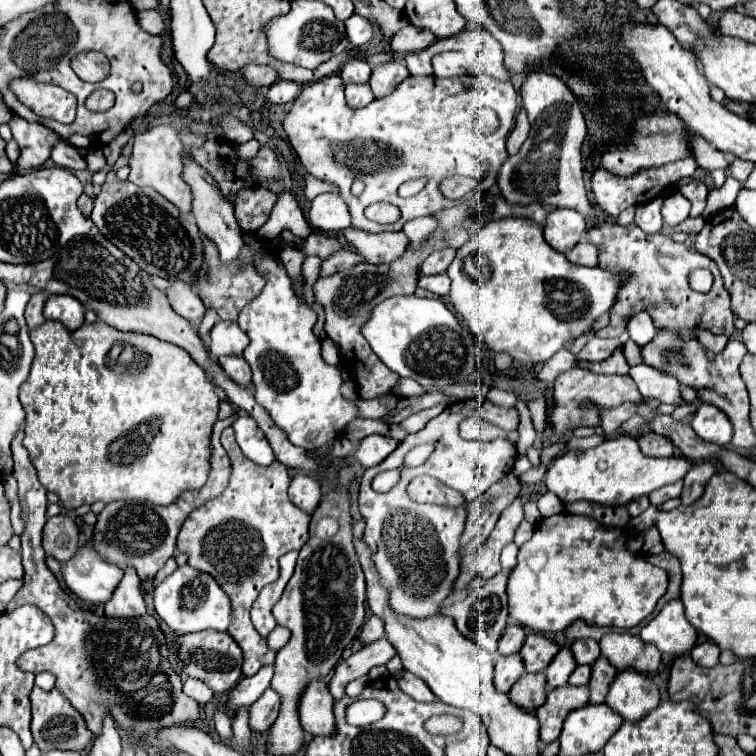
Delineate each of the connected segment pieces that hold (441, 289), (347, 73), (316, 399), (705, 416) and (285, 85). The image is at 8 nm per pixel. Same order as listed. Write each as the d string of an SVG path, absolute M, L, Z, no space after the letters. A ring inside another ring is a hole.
M441 273L441 275L431 275L431 277L419 277L419 287L439 295L439 297L445 297L449 295L449 285L451 285L451 279L447 277L447 273Z
M353 57L343 63L339 75L341 75L343 83L367 83L371 77L371 67L365 59Z
M255 251L253 265L267 283L261 295L243 307L237 323L251 339L243 357L253 369L255 399L267 409L275 425L287 433L293 445L307 451L327 449L359 417L357 403L341 395L341 369L321 359L321 341L311 331L317 313L297 299L283 263L271 259L267 253Z
M703 403L697 409L697 413L691 421L691 427L701 439L715 443L715 445L729 445L731 437L733 437L733 427L731 427L727 415L707 403Z
M281 79L281 81L273 83L273 87L267 93L267 99L271 103L277 103L277 105L281 105L281 103L293 103L293 99L297 99L299 91L301 91L301 87L297 83Z

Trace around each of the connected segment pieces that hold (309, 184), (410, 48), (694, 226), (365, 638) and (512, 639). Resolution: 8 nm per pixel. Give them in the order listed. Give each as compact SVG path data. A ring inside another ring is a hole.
M305 175L305 195L309 201L313 201L317 195L329 193L329 191L337 191L337 185L329 183L329 181L321 181L313 175Z
M405 25L397 31L397 35L391 41L391 49L397 53L415 53L425 47L429 47L435 41L435 35L427 29L419 29L413 25Z
M689 217L689 219L685 219L683 223L679 223L679 225L675 227L675 231L683 231L683 233L687 233L687 235L697 235L703 225L705 225L703 217L695 217L695 219Z
M371 615L371 617L365 621L365 625L361 627L361 633L359 633L357 639L361 641L361 645L369 645L369 643L381 639L383 635L385 635L383 619L377 617L377 615Z
M509 623L499 639L499 647L497 647L497 653L499 655L513 655L513 653L519 653L521 649L521 643L525 641L525 627L517 627L517 623Z

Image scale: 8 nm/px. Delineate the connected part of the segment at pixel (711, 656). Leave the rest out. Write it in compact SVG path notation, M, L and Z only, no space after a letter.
M705 641L705 643L699 643L693 647L691 657L701 667L713 667L719 663L719 653L721 653L721 649L713 641Z

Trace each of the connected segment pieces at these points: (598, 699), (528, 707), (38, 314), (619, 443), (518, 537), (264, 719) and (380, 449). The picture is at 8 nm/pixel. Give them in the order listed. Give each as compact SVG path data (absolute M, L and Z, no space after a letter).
M605 657L597 659L597 663L593 663L591 669L593 671L591 671L591 679L589 679L589 691L591 691L589 703L603 703L609 683L617 675L617 669Z
M537 673L537 675L521 675L521 679L511 687L509 697L513 703L517 703L519 707L523 707L525 711L535 711L539 705L545 703L545 687L547 687L547 679L545 673Z
M35 293L25 309L25 319L27 319L27 325L33 329L41 323L45 323L45 317L43 317L43 305L47 301L47 295L45 293Z
M617 433L611 439L605 439L601 445L587 451L567 451L557 457L545 475L545 485L561 501L573 503L579 499L601 503L601 505L627 505L629 501L649 495L651 491L681 481L693 463L685 457L657 459L641 453L639 443L633 435Z
M522 521L519 527L516 530L515 536L514 536L514 543L521 547L523 543L525 543L528 539L530 539L535 532L535 525L527 522Z
M271 687L257 699L257 703L251 705L251 729L255 731L265 731L269 729L277 715L281 711L281 695L277 695L277 691L273 691Z
M369 435L365 437L359 447L353 453L353 461L359 463L363 469L375 467L379 465L387 455L391 455L395 451L399 443L391 437L383 437L383 435Z

